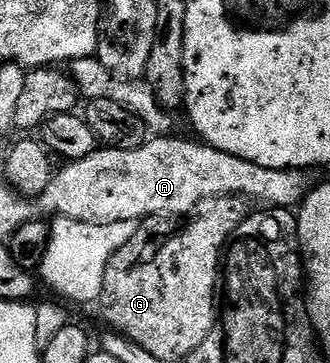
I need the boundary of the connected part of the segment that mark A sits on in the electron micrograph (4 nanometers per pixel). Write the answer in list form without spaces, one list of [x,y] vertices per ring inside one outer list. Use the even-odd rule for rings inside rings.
[[[152,137],[138,149],[104,147],[82,160],[69,162],[62,166],[64,168],[61,171],[59,168],[53,174],[50,185],[38,197],[39,214],[73,219],[90,225],[114,225],[118,221],[136,223],[153,217],[184,217],[198,206],[201,199],[223,195],[238,195],[248,201],[257,199],[260,203],[269,203],[267,206],[272,209],[292,209],[304,202],[310,190],[308,179],[304,176],[307,174],[303,170],[266,169],[242,157],[234,157],[216,147],[209,147],[203,141],[191,143],[188,139],[176,138]]]

